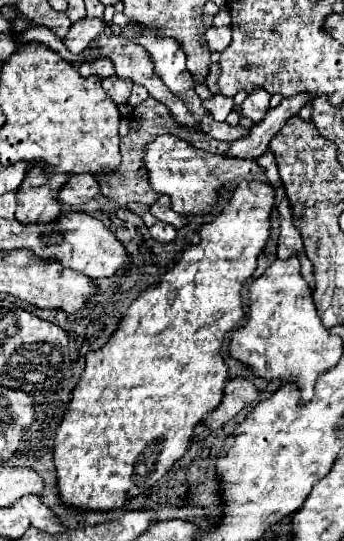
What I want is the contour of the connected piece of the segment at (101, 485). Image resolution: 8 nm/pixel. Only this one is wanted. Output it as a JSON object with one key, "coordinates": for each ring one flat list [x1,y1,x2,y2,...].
{"coordinates":[[241,181,231,193,227,207,213,221,199,225,197,235,201,241,185,247,181,259,175,261,161,281,147,287,131,303,117,331,99,351,87,353,87,367,73,389,53,447,63,503,93,511,123,507,127,499,149,489,183,457,195,425,221,403,229,377,221,345,225,335,245,319,241,287,253,275,257,257,269,239,273,203,275,189,269,183]]}

